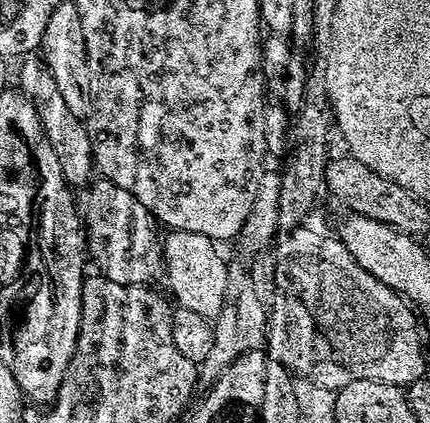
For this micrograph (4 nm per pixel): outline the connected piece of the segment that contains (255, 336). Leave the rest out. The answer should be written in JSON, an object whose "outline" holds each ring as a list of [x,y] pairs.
{"outline":[[[230,259],[228,263],[228,289],[224,292],[224,305],[220,309],[218,318],[213,320],[214,340],[212,350],[202,363],[197,364],[198,381],[203,388],[211,385],[236,361],[241,355],[249,351],[259,350],[266,343],[266,324],[268,322],[268,307],[264,302],[264,295],[258,292],[250,271],[238,259]]]}

